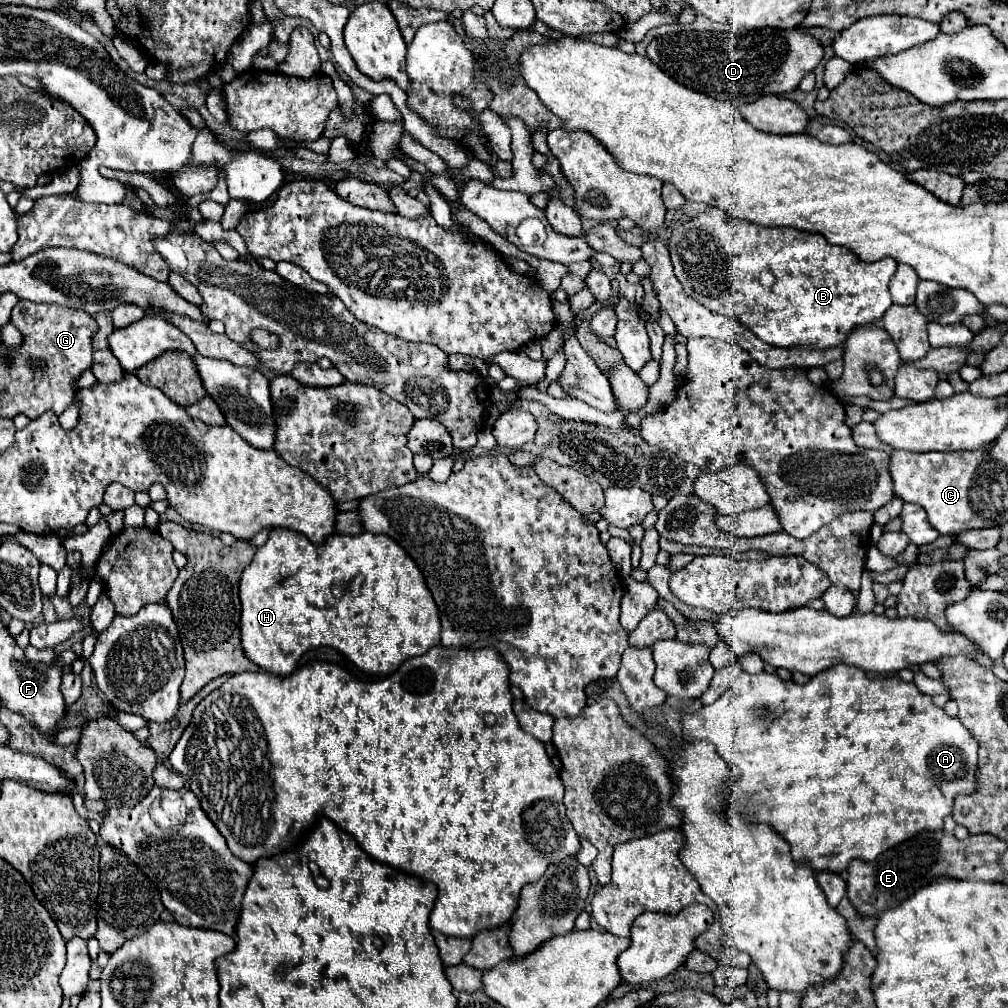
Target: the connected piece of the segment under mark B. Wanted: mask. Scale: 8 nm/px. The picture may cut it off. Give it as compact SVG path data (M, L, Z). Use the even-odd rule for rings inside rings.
M708 208L680 224L668 240L668 250L674 274L688 296L704 304L708 310L738 320L762 342L776 348L840 346L854 328L878 322L892 306L888 284L896 272L896 260L882 258L878 262L864 262L852 250L828 244L820 234L800 232L796 228L758 226L746 220L736 220L720 208Z

